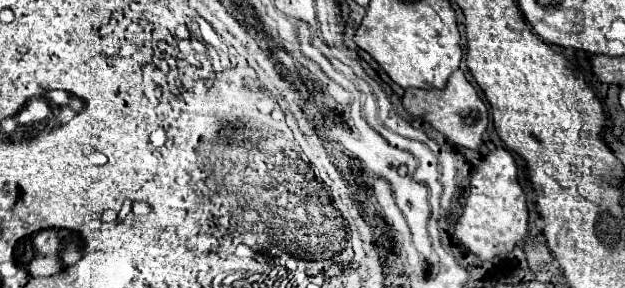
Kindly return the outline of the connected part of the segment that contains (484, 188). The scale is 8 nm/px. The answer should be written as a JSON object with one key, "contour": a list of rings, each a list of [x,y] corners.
{"contour":[[[503,147],[489,151],[471,177],[471,189],[463,215],[455,227],[455,239],[475,253],[479,259],[489,261],[493,257],[513,251],[513,247],[527,237],[527,205],[525,193],[517,183],[517,167],[511,153]]]}

